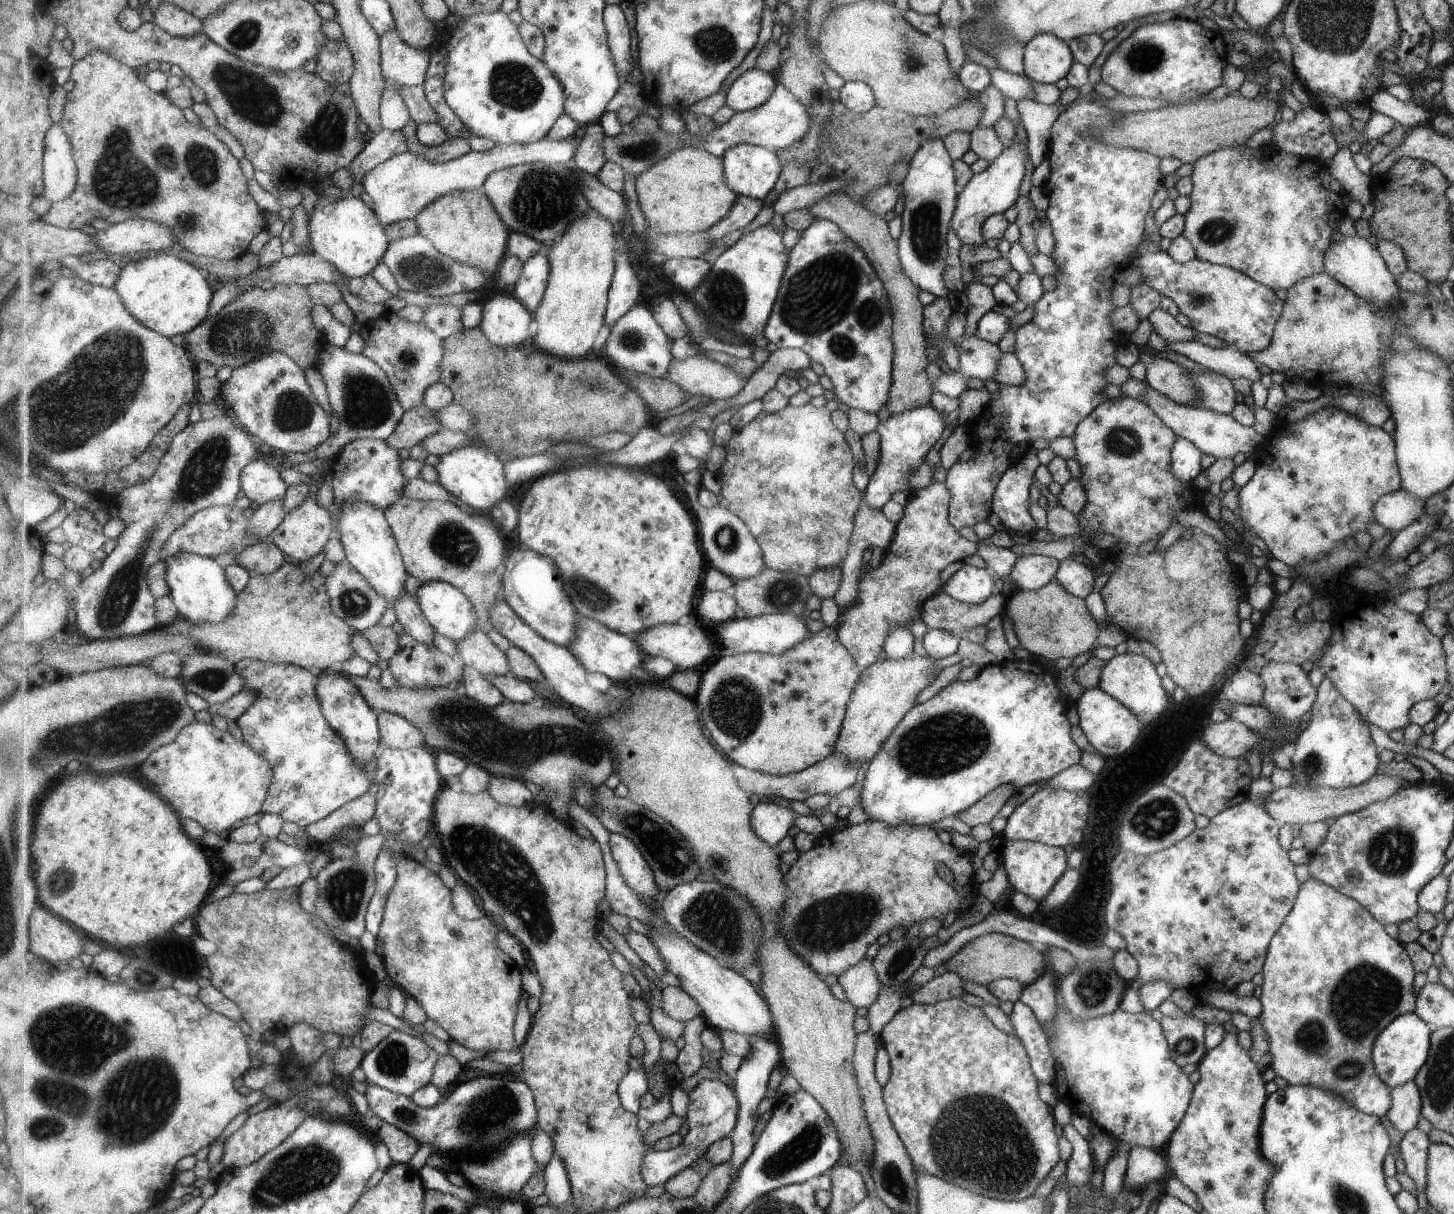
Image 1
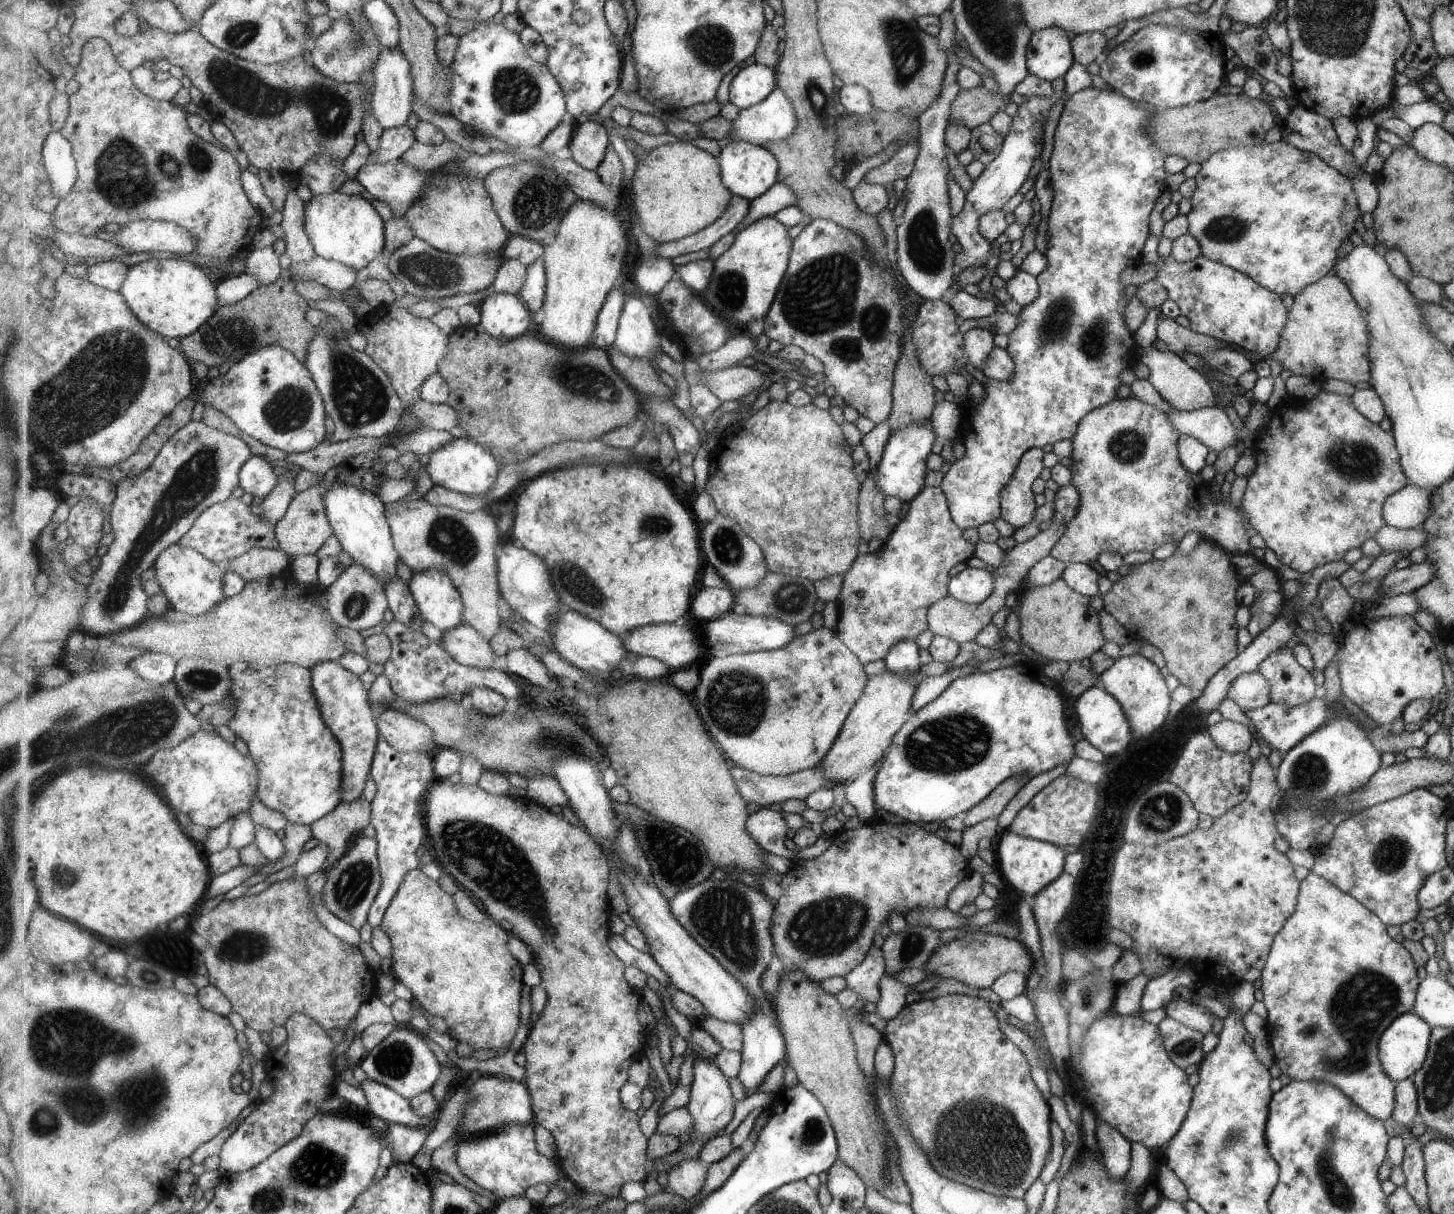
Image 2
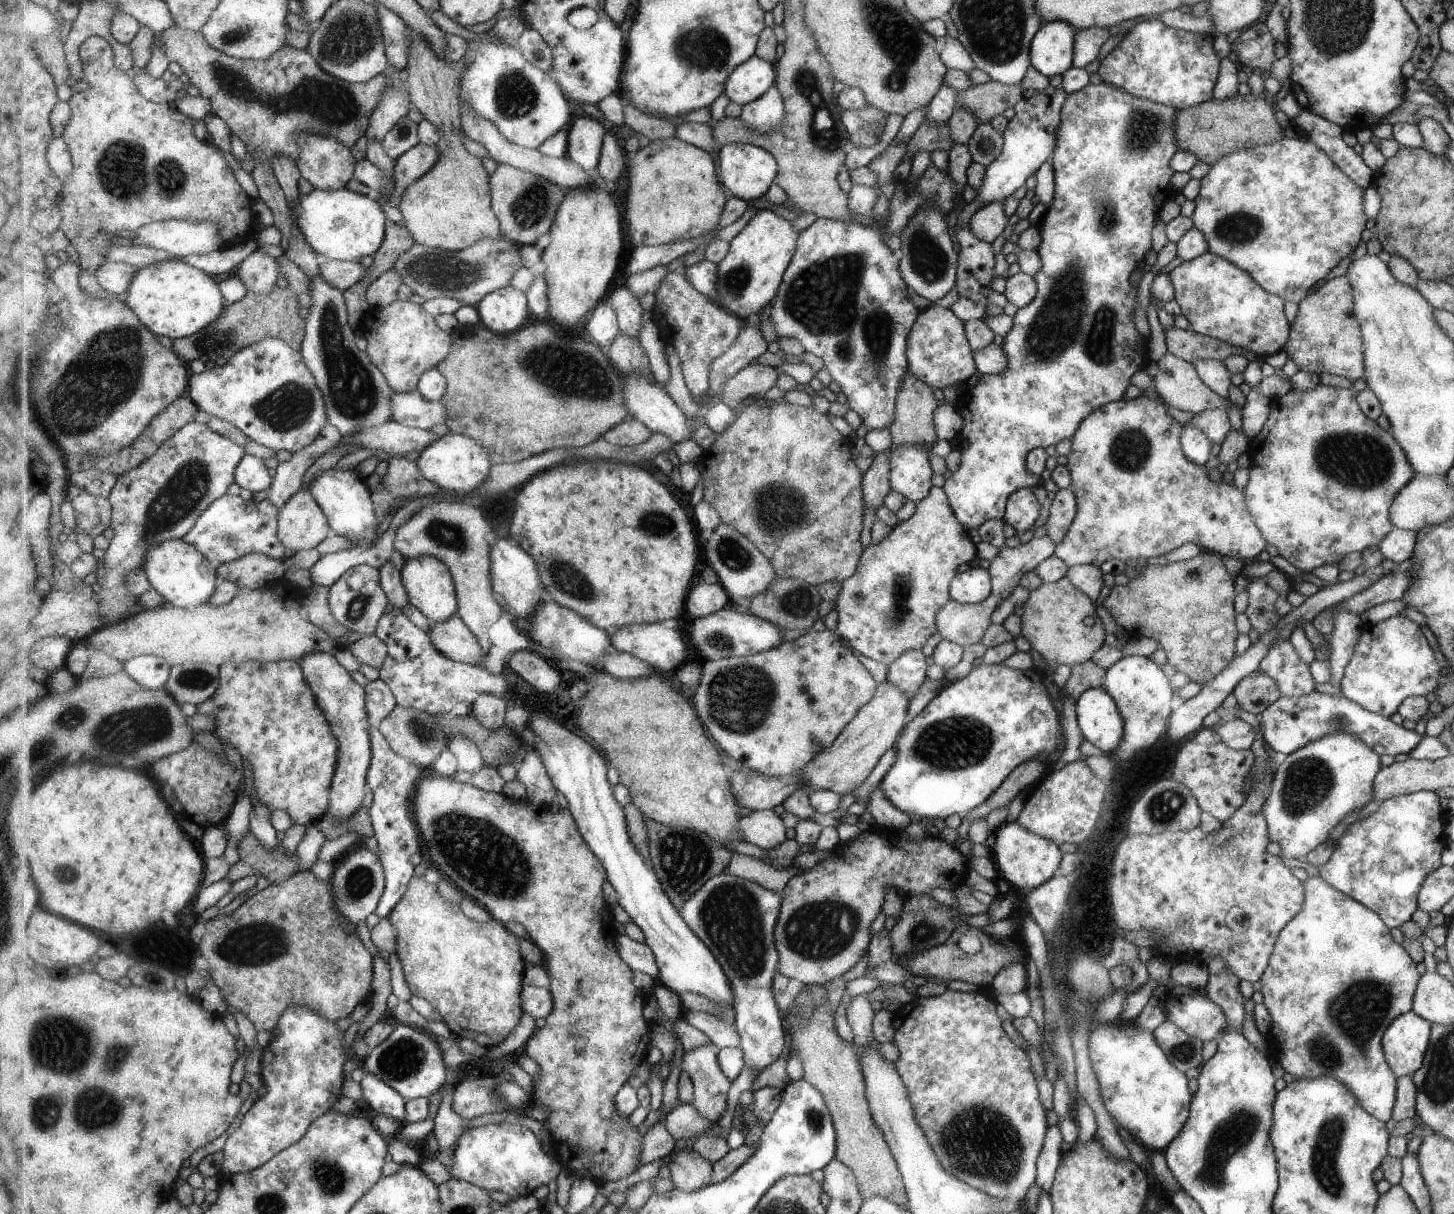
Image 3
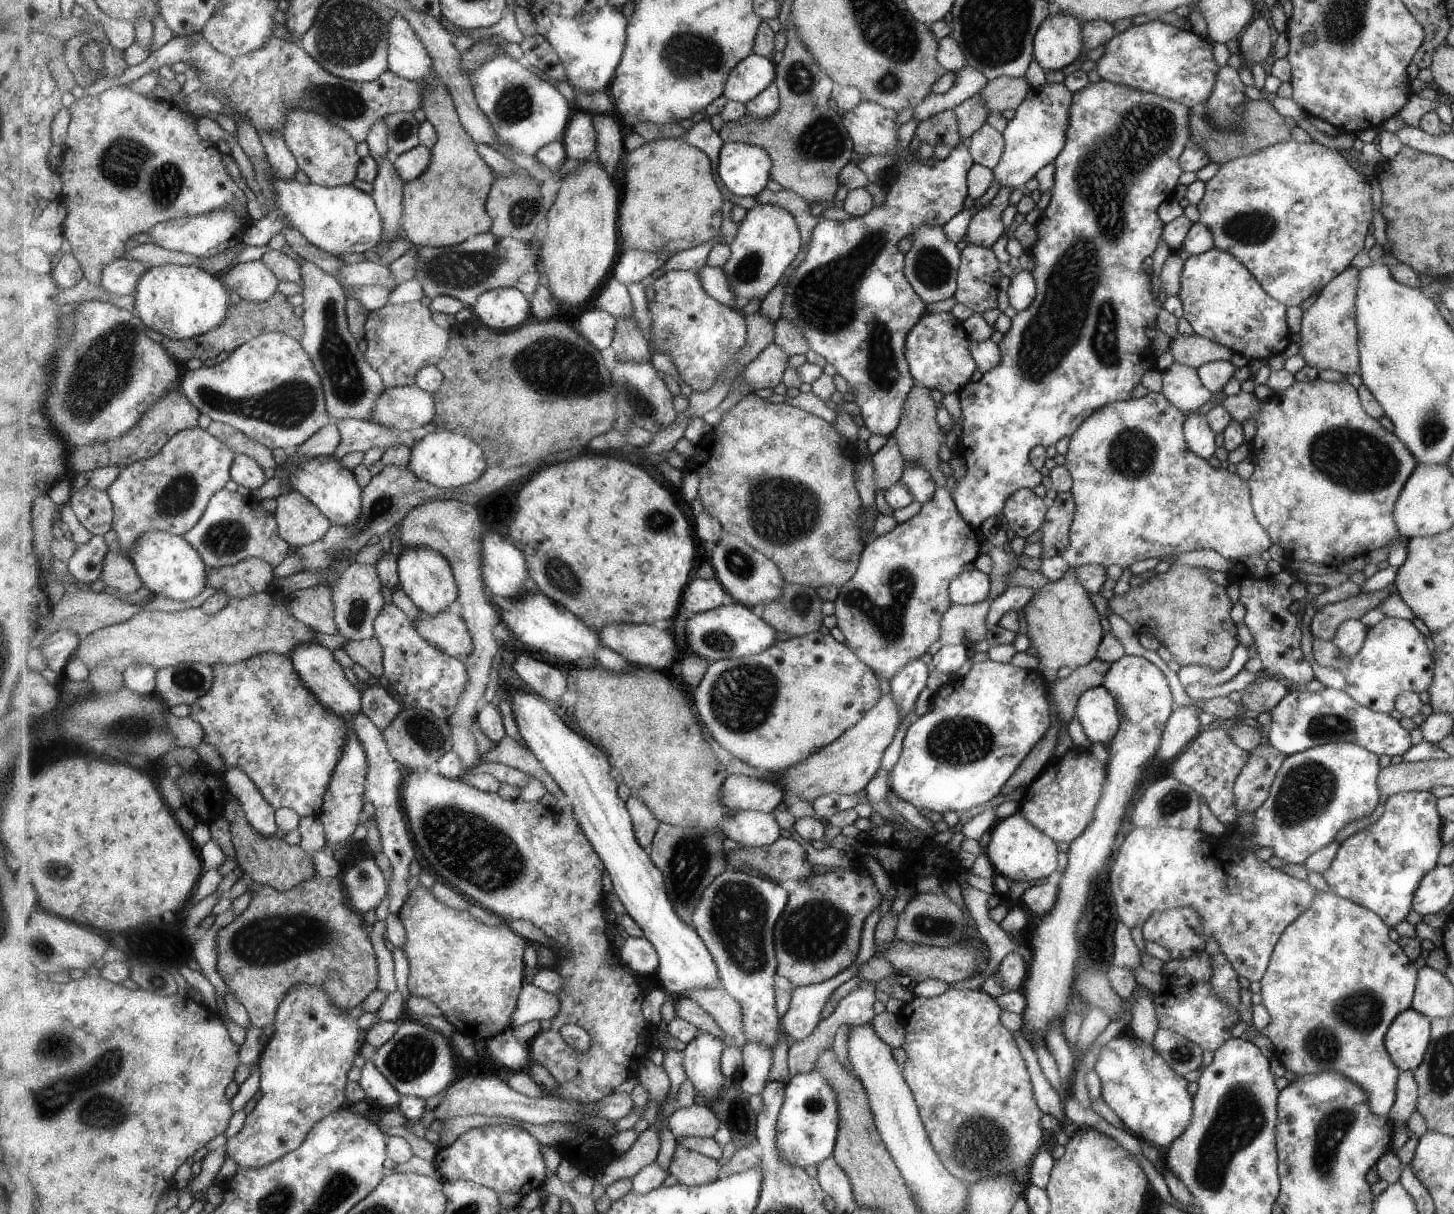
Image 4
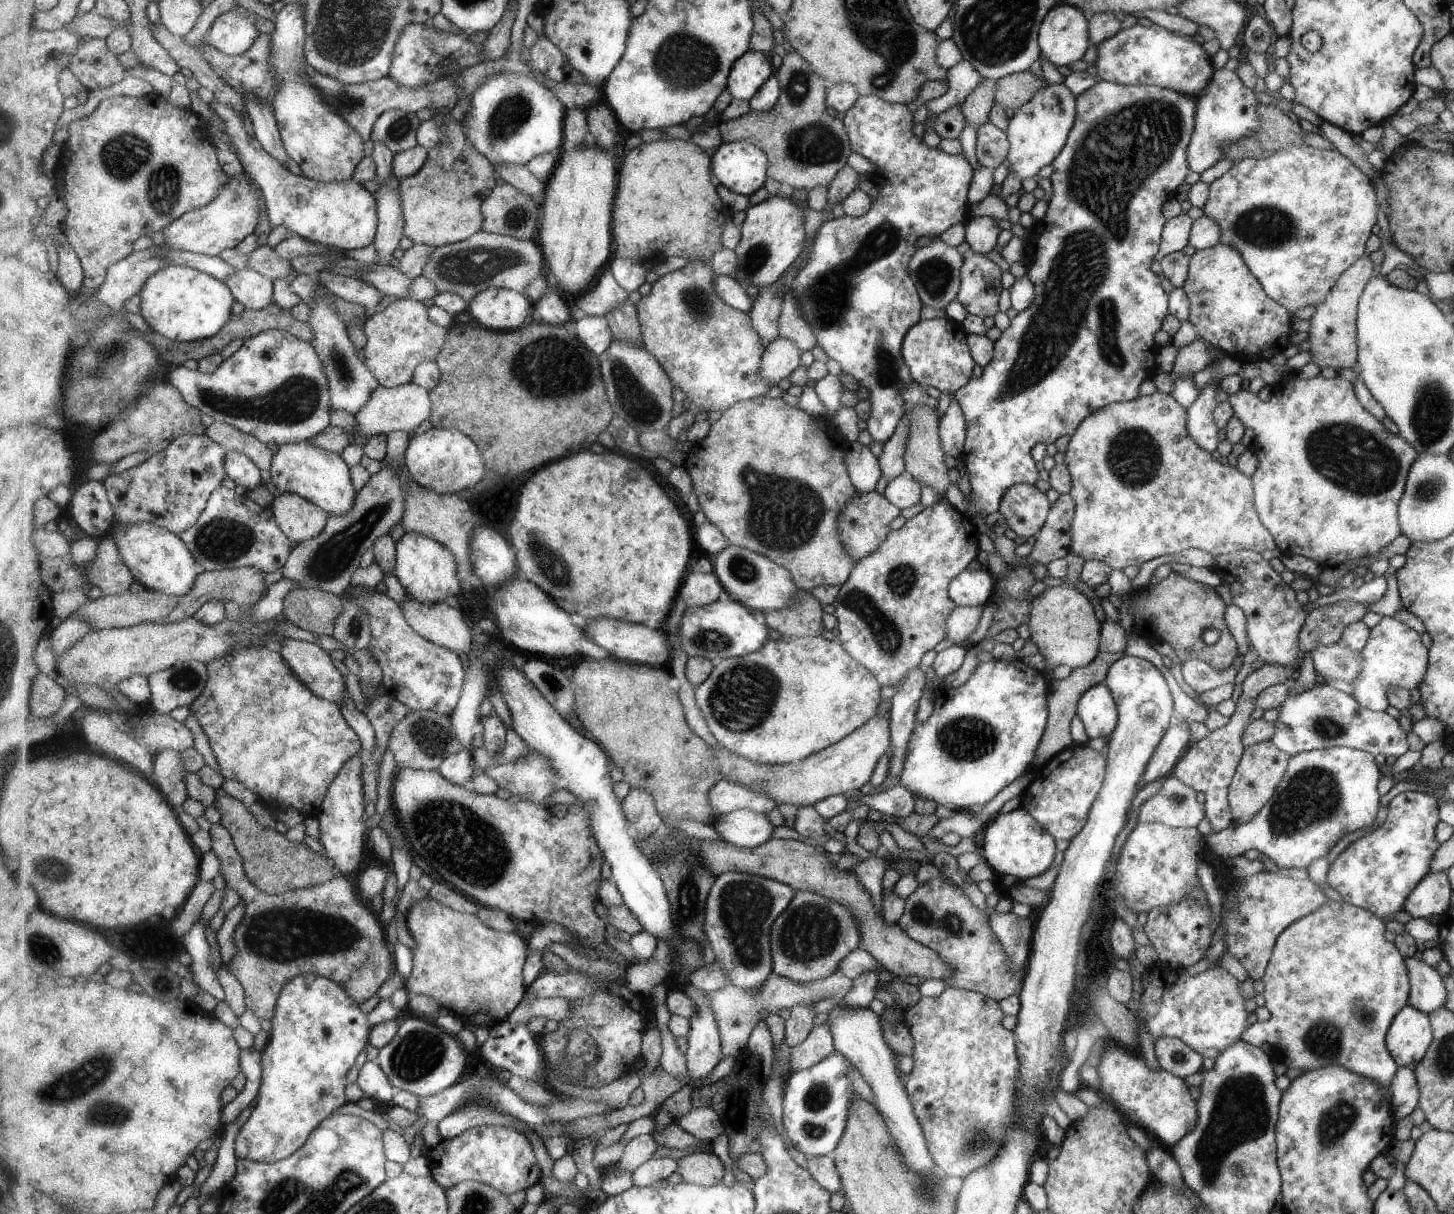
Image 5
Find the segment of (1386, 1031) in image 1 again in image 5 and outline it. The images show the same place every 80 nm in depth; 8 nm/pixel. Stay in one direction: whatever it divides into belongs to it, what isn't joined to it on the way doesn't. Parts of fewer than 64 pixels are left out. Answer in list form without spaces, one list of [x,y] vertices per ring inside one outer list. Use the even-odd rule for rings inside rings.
[[[1411,1004],[1394,1016],[1386,1032],[1387,1052],[1398,1067],[1413,1067],[1426,1054],[1432,1040],[1429,1017]]]

